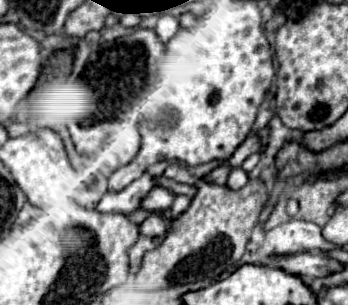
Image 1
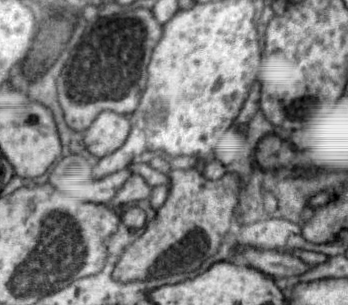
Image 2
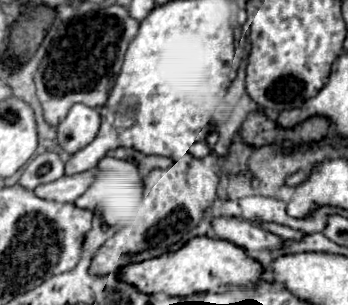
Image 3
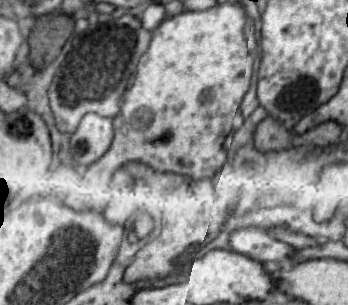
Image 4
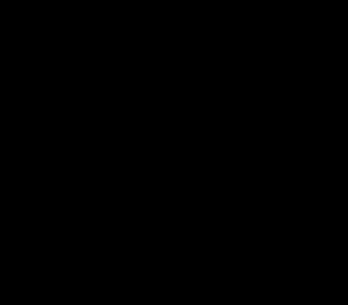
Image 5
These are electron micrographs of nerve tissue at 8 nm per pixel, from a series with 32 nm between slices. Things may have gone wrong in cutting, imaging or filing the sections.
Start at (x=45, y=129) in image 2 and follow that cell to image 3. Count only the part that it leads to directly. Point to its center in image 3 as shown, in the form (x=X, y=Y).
(x=6, y=133)

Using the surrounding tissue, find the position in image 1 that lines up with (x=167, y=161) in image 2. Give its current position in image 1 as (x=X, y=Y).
(x=185, y=170)

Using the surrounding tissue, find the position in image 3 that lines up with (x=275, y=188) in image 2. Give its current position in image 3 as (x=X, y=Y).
(x=259, y=167)

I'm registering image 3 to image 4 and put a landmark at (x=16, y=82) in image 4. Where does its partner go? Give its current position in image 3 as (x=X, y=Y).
(x=2, y=68)

